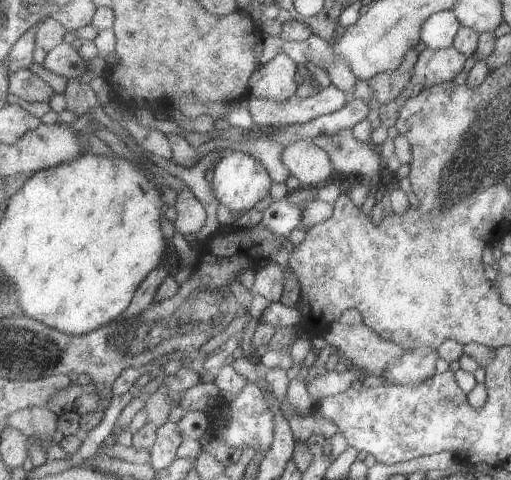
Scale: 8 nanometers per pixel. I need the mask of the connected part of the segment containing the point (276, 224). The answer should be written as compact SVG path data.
M294 195L283 198L283 200L273 201L262 212L262 221L259 224L269 228L269 232L283 236L285 239L292 230L301 228L303 208L306 204L309 204L309 201L298 203Z

